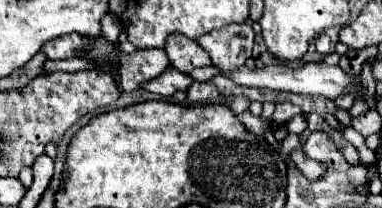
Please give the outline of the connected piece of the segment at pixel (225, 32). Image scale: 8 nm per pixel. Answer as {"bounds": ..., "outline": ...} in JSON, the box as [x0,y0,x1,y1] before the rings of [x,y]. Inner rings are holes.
{"bounds":[196,24,254,70],"outline":[[[230,24],[196,38],[196,42],[210,54],[214,66],[220,70],[236,70],[252,56],[254,30],[250,24]]]}

